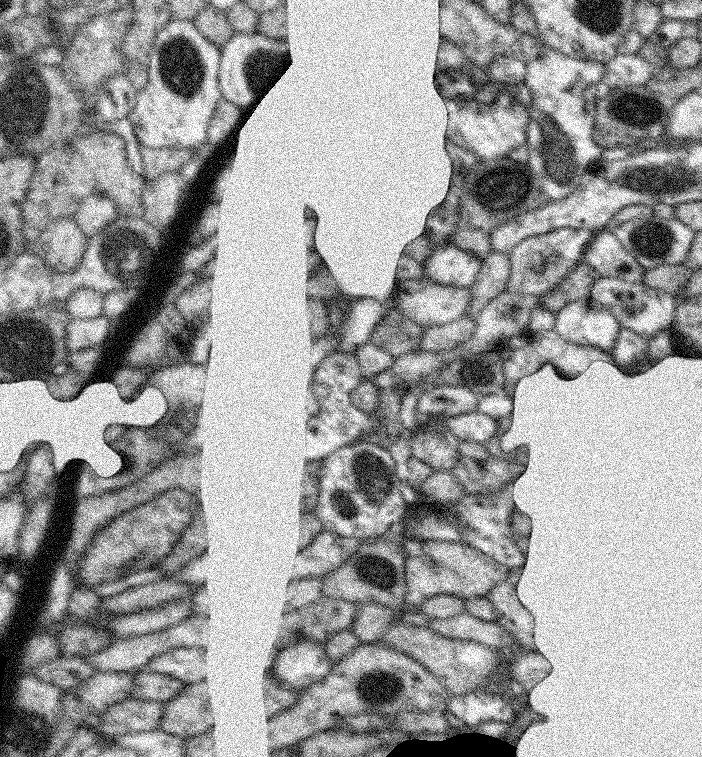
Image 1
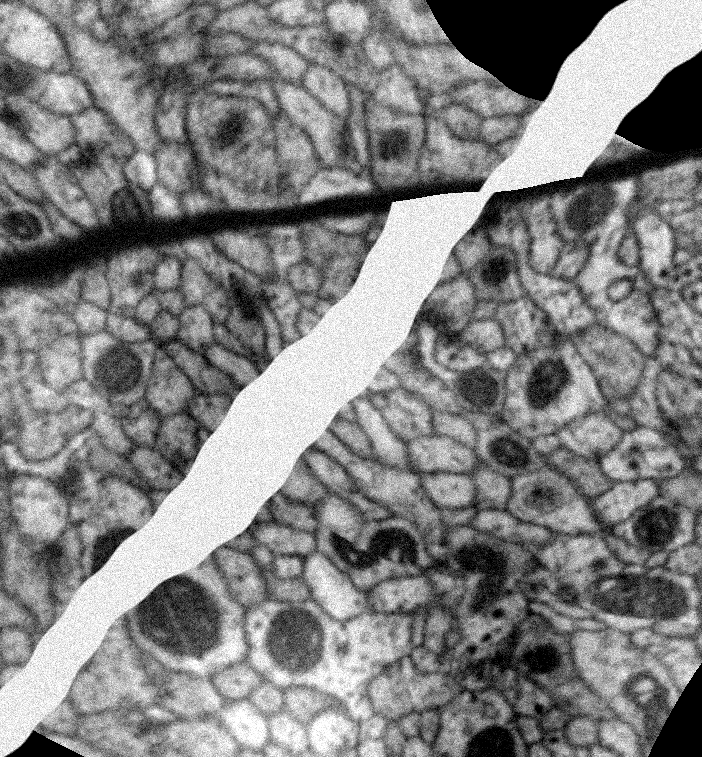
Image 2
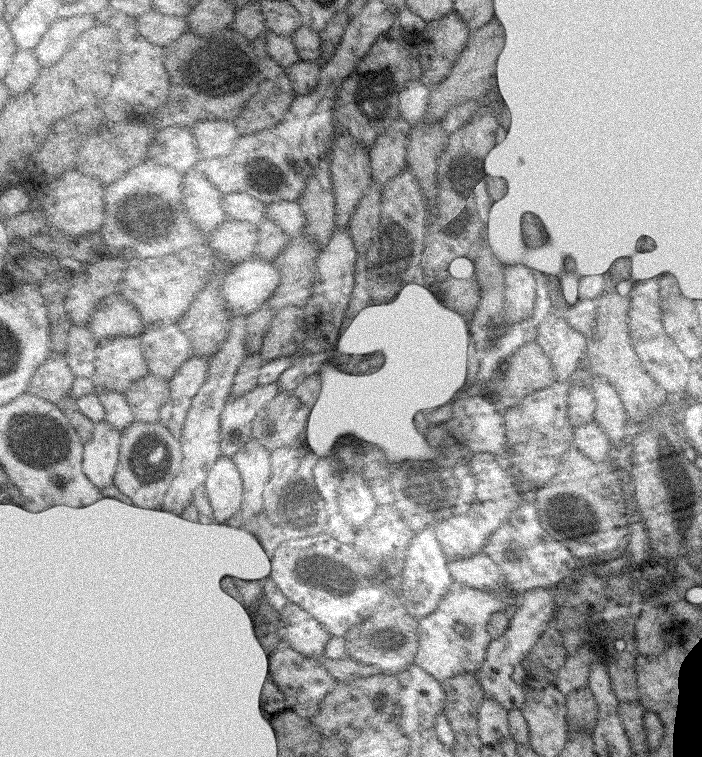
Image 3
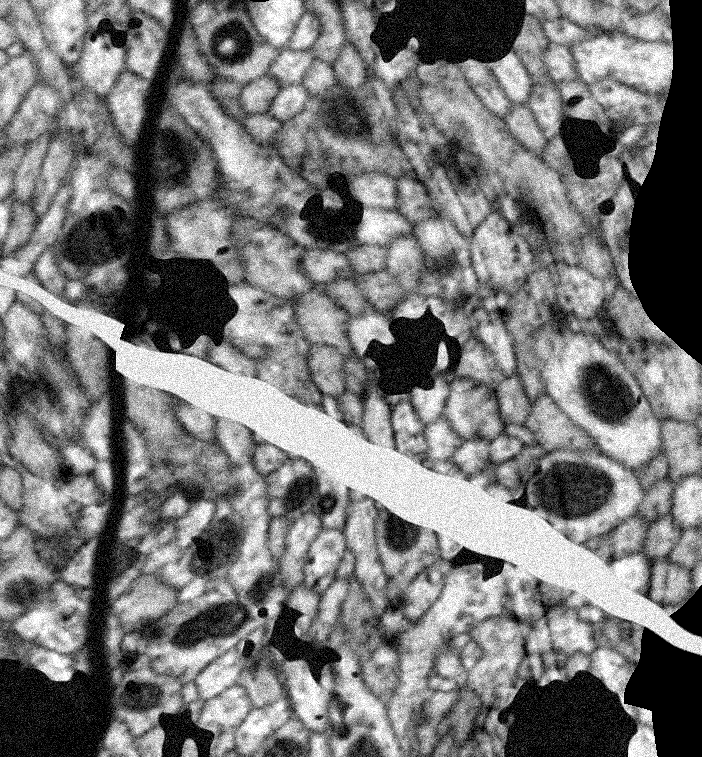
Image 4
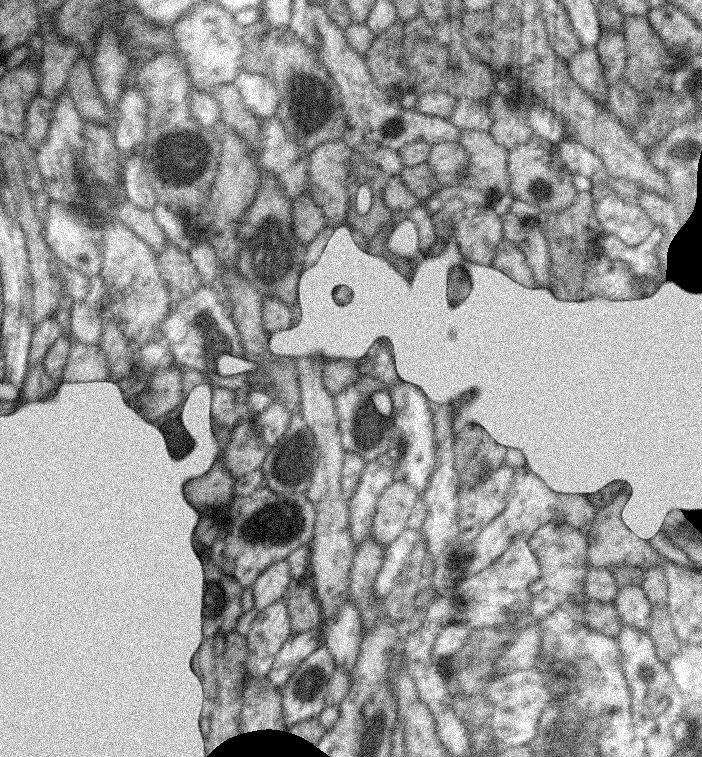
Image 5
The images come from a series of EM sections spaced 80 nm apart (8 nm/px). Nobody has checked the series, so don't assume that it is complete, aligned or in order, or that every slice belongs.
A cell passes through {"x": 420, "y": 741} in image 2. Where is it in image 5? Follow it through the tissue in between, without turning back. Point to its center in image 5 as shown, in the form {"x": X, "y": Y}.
{"x": 634, "y": 607}

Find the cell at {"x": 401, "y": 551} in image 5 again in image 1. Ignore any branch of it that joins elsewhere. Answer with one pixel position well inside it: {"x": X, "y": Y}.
{"x": 654, "y": 175}

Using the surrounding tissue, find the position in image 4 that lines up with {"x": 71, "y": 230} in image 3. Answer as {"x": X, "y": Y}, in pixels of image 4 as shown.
{"x": 497, "y": 269}

